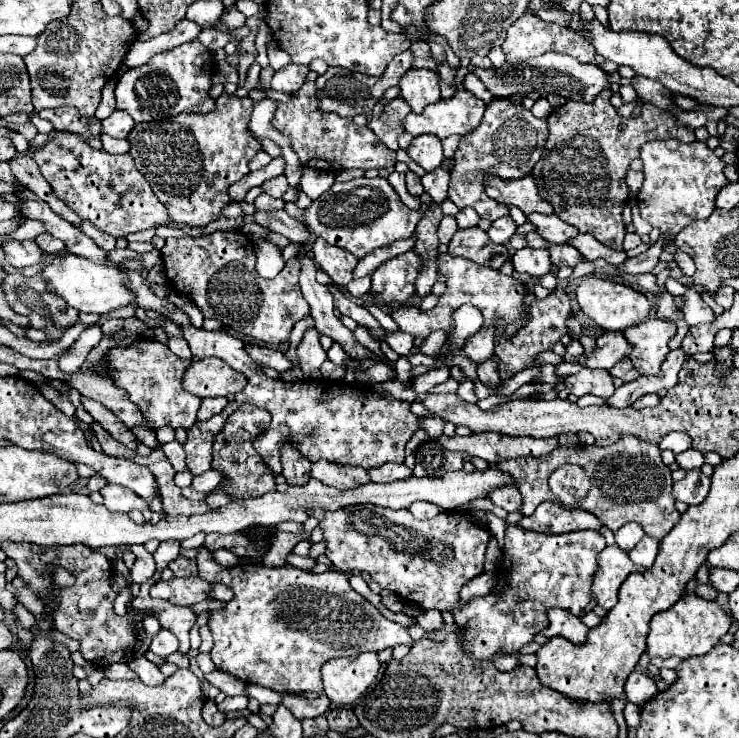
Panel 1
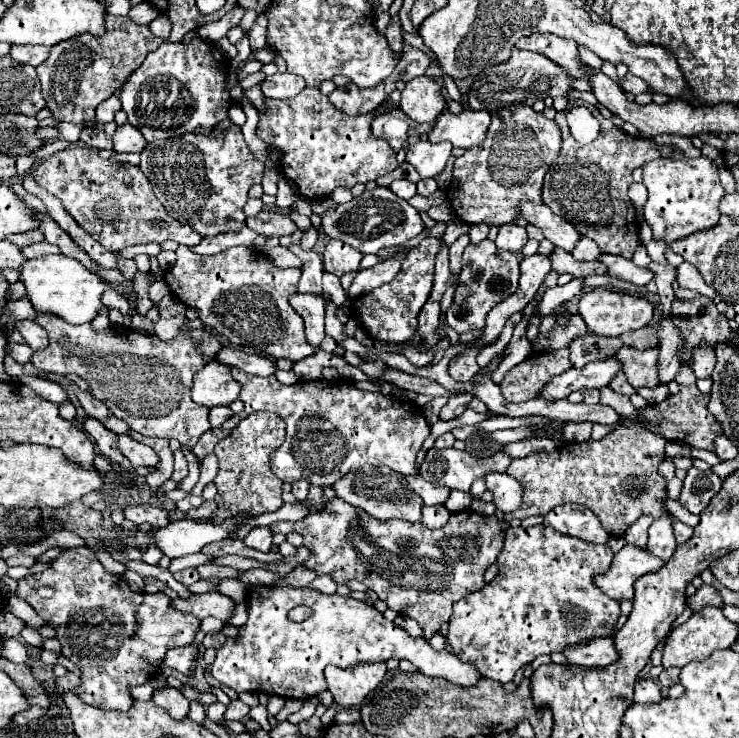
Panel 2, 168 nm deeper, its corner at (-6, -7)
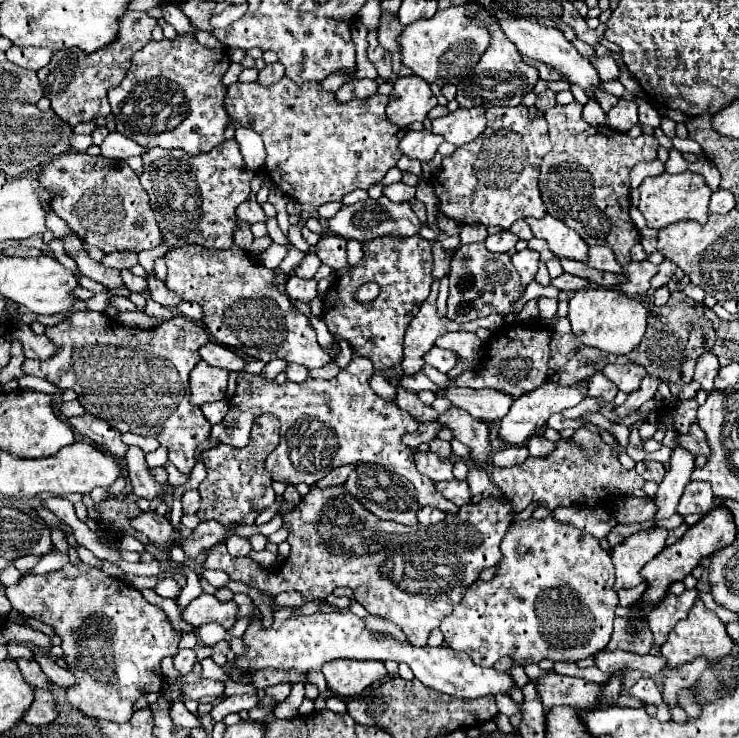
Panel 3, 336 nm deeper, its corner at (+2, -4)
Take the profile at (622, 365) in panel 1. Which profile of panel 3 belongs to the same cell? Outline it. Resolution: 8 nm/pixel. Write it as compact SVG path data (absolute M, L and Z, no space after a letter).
M601 373L593 375L593 379L587 381L587 397L601 399L601 401L613 401L617 395L617 387L609 383Z

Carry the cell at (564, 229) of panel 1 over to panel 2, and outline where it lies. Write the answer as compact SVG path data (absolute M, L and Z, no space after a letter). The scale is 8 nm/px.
M583 236L577 240L577 244L575 244L573 252L571 252L571 256L575 260L597 260L599 254L601 254L601 250L597 248L597 244L593 240L589 240L589 238L583 238Z

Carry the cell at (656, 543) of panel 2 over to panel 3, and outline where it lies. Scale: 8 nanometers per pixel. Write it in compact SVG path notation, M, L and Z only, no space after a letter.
M673 449L671 451L671 459L669 459L671 467L667 469L659 491L657 491L657 515L655 517L671 517L677 509L677 503L683 495L685 485L689 483L689 475L695 469L695 455L689 453L687 449Z

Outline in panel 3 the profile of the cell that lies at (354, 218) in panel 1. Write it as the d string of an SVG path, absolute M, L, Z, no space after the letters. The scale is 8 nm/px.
M385 195L381 199L365 199L355 205L343 207L333 219L327 221L327 229L335 235L341 235L345 239L375 239L381 235L395 235L395 237L409 237L417 235L421 231L423 223L417 219L417 215L411 211L409 203L393 203Z

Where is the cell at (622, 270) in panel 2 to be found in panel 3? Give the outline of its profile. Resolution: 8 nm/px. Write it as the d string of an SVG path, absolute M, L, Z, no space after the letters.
M631 261L631 263L623 265L623 269L625 269L627 283L621 283L617 287L619 291L623 291L629 297L641 297L651 289L651 279L657 273L657 267L653 263L649 263L649 261L641 261L641 263Z

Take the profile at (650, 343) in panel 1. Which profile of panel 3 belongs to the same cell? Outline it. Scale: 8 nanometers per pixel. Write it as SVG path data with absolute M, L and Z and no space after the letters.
M629 363L629 365L607 365L603 369L603 375L609 381L613 381L619 391L629 395L629 393L639 389L639 383L645 377L645 371L641 371L641 367L637 367L635 363Z

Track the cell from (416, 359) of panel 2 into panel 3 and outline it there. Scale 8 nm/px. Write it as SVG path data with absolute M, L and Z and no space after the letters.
M433 347L429 351L429 355L425 355L425 363L427 365L433 365L437 371L441 373L449 373L455 365L457 365L457 355L453 351L447 351L447 349L439 349L439 347Z

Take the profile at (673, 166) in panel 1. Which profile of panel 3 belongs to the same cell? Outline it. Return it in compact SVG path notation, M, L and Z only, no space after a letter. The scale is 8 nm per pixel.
M679 173L679 175L657 175L657 177L647 177L639 185L641 193L641 203L639 211L647 219L649 229L661 229L677 221L687 221L693 219L697 223L707 223L709 217L709 197L711 189L705 185L703 177L693 175L693 173Z

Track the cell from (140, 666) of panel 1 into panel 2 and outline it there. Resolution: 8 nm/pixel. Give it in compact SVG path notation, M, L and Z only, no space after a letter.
M163 686L163 688L155 688L151 700L165 708L173 718L185 718L189 714L189 700L173 686Z

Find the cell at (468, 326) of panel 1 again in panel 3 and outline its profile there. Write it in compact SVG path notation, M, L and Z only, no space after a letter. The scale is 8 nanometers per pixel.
M483 243L461 245L453 255L449 273L447 317L457 323L467 323L491 313L509 315L513 305L523 297L523 291L525 287L521 285L519 273L507 253L489 253Z

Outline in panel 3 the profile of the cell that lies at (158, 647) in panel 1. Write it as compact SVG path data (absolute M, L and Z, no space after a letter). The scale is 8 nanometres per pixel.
M179 649L179 653L175 655L175 667L177 667L183 675L185 675L185 673L191 673L197 663L199 663L199 661L197 661L193 649Z

